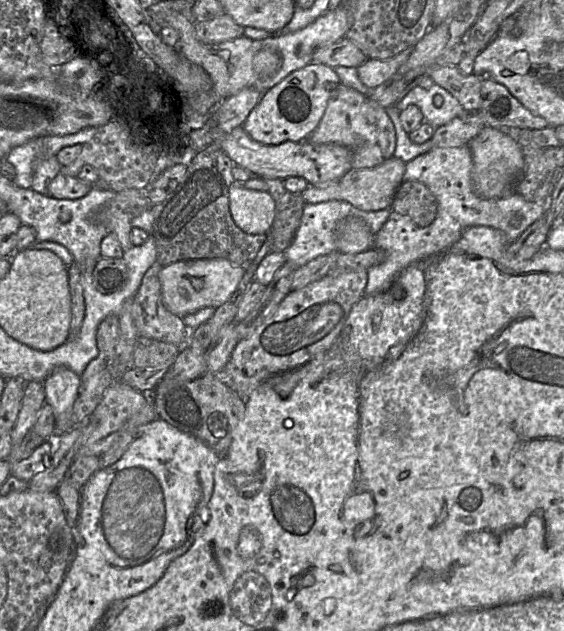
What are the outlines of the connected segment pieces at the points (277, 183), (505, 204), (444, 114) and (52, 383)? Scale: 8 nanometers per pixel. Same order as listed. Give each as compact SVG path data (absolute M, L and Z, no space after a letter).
M263 178L267 184L267 192L273 197L276 212L270 229L270 243L272 252L284 252L293 241L299 228L305 201L300 193L291 193L285 187L282 179Z
M469 144L452 148L434 148L431 151L419 155L415 159L406 163L403 181L417 180L424 183L438 203L438 210L435 220L427 227L417 226L409 216L401 215L391 211L386 223L374 234L373 247L382 250L385 254L384 260L370 267L368 272L368 282L364 295L370 296L388 290L395 277L409 265L435 255L459 240L463 231L472 226L488 226L502 231L509 243L516 241L519 236L536 220L543 217L548 210L548 201L530 202L522 196L513 192L507 196L496 199L485 199L476 195L472 189L472 154Z
M436 83L428 89L415 86L395 105L399 111L405 110L409 105L416 105L424 120L434 128L468 113L448 90Z
M59 367L54 369L42 382L45 391L45 403L49 404L54 412L55 428L59 433L64 433L76 424L72 415L75 400L80 392L80 376L72 370Z

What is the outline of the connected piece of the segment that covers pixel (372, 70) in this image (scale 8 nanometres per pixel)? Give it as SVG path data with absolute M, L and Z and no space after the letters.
M409 50L387 60L367 59L357 68L361 82L368 88L374 89L393 77L409 56Z

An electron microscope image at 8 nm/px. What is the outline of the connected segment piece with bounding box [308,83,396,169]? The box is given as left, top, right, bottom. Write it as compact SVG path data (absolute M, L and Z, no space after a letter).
M342 83L330 93L326 110L308 140L317 144L335 143L346 147L352 154L352 169L375 167L393 157L396 148L395 127L386 109L368 96Z

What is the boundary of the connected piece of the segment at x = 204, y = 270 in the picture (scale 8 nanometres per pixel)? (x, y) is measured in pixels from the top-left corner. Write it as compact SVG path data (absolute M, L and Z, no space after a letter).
M222 258L182 260L163 266L159 273L163 304L180 317L206 307L217 308L235 292L244 273L245 268Z

